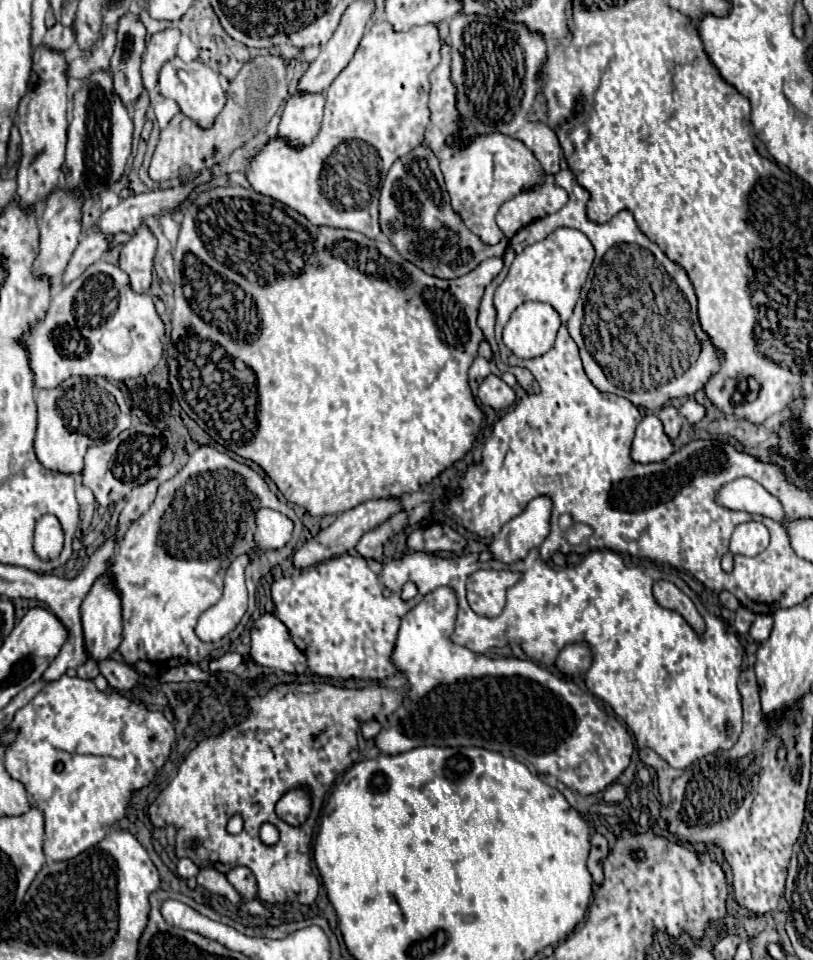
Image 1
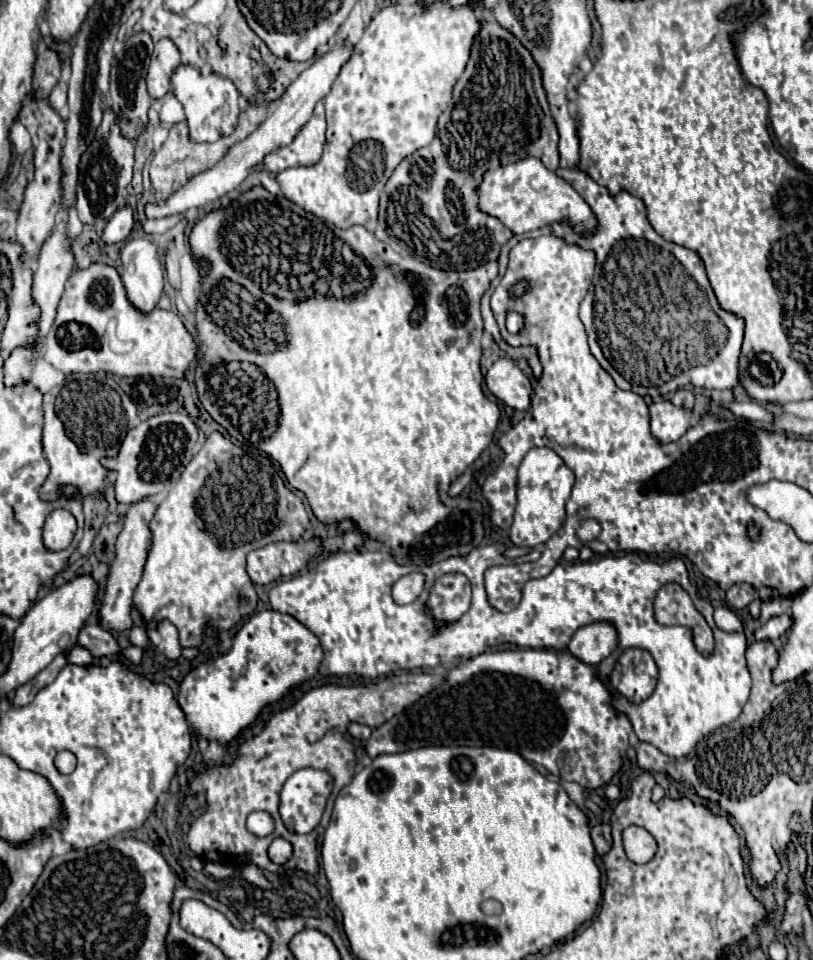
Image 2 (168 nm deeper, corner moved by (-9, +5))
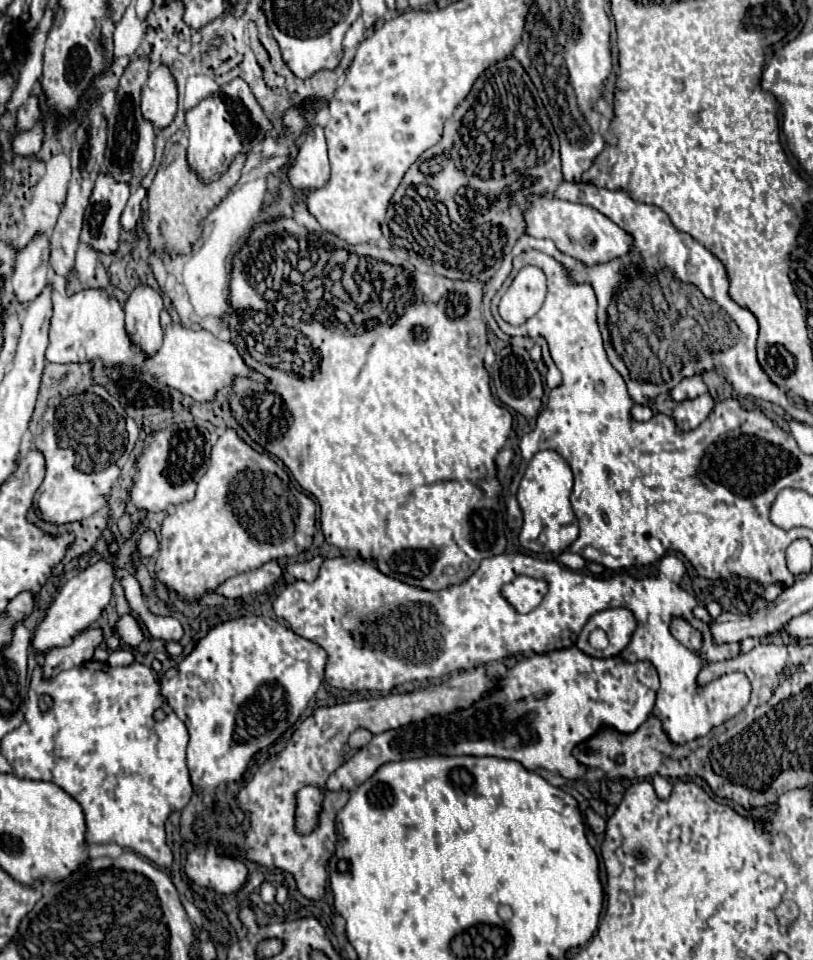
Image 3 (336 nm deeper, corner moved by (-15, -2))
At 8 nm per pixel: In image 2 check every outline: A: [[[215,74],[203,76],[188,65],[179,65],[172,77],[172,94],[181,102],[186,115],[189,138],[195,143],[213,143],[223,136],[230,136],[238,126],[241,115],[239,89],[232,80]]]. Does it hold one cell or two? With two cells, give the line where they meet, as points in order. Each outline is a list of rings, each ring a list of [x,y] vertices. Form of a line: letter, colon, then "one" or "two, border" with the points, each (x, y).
A: one

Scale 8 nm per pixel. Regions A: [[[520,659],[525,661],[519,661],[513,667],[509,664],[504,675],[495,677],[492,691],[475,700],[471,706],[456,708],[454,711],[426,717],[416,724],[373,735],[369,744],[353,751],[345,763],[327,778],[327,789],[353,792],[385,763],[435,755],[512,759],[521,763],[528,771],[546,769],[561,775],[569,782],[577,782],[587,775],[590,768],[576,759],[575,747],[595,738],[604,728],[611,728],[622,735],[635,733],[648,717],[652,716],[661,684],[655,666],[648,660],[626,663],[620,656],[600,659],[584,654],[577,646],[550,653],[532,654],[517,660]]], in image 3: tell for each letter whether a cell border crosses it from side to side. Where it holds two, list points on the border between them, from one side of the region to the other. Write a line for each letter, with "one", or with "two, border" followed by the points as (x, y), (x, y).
A: one

